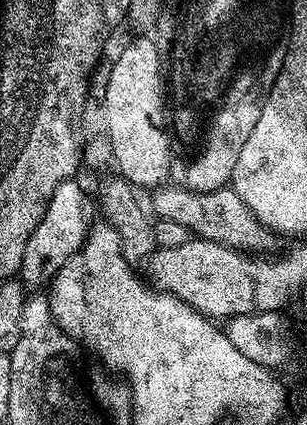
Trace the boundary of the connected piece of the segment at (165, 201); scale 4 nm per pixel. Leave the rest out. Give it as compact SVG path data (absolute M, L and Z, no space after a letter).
M160 187L151 194L152 209L162 221L182 223L202 241L213 241L225 245L228 249L236 249L249 255L272 255L277 252L281 238L272 230L267 229L259 219L252 214L250 207L242 203L235 189L225 187L209 193L195 193L179 187Z

